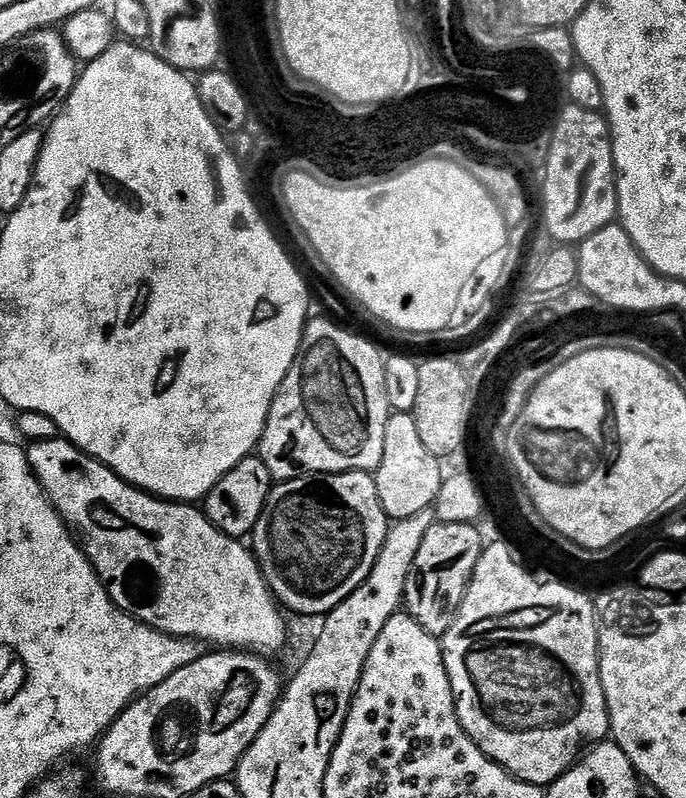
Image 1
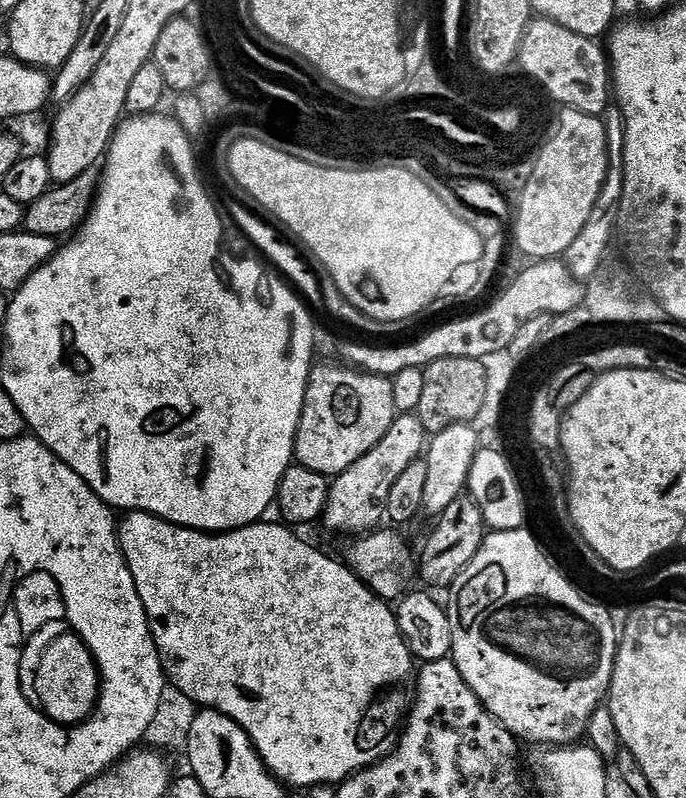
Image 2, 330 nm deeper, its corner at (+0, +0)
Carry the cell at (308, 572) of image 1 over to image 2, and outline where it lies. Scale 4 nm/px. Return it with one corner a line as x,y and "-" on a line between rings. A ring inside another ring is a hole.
400,414
392,421
390,430
354,466
331,481
328,501
324,507
322,524
332,532
352,532
367,534
381,527
380,519
385,519
388,499
394,482
414,461
421,459
426,448
426,433
420,417
415,414

